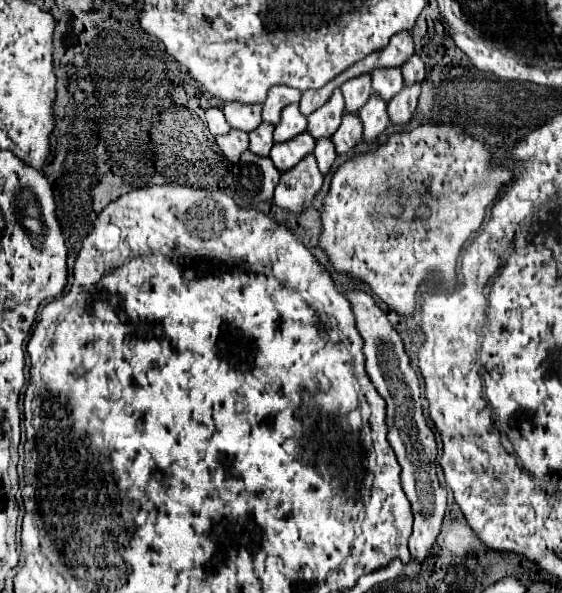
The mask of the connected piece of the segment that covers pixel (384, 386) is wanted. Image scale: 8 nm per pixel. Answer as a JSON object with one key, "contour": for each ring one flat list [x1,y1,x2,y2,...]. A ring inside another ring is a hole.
{"contour":[[352,291,348,293,348,299,352,303,352,311,356,315,356,329,360,331,364,339,364,355,366,355,366,373,376,385,378,393,386,401,386,421,388,421,388,441,402,465,402,487,404,493,412,505,414,513,414,531,410,535,410,553,414,559,422,561,430,547,436,541,436,535,440,531,444,511,446,511,446,491,440,487,438,475,436,475,436,437,430,425,426,423,422,401,420,401,420,383,410,367,410,359,404,351,400,335,394,331,386,315,376,307,374,299,364,291]]}

